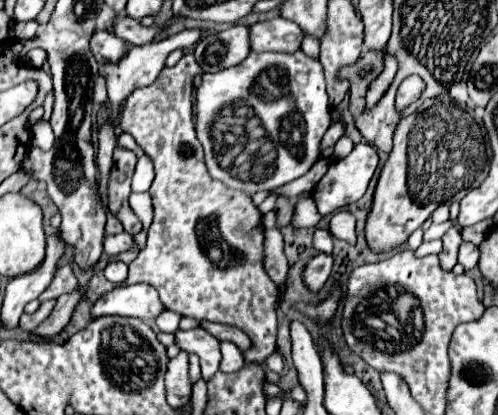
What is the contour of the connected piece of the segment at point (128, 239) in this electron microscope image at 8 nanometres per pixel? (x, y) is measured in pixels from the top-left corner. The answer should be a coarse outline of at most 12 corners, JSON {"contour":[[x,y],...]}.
{"contour":[[127,232],[105,234],[103,252],[121,254],[133,246]]}

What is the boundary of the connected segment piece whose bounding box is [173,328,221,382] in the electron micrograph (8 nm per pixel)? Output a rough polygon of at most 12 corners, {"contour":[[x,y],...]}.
{"contour":[[201,328],[175,330],[175,344],[195,352],[209,382],[219,370],[219,342]]}

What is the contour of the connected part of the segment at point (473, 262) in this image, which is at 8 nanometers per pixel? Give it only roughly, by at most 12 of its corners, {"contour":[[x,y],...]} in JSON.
{"contour":[[471,242],[459,248],[459,264],[465,270],[479,262],[479,248]]}

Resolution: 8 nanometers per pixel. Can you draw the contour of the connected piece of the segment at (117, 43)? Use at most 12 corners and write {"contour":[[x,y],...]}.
{"contour":[[97,30],[91,36],[95,46],[107,62],[123,56],[123,40],[115,34]]}

